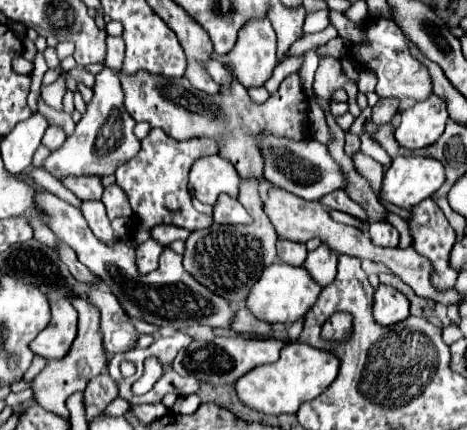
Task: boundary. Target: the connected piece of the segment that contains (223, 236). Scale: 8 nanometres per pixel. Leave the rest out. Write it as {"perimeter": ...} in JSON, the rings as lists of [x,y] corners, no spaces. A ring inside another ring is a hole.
{"perimeter":[[[256,193],[256,213],[252,225],[216,225],[192,231],[186,239],[184,269],[206,289],[218,293],[230,303],[240,303],[248,297],[250,289],[262,275],[262,271],[276,261],[278,235],[270,219],[262,213],[262,201]]]}

